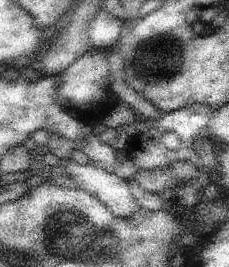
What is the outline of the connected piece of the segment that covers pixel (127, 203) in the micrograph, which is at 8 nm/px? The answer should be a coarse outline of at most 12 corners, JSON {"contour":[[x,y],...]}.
{"contour":[[61,160],[77,190],[97,196],[113,216],[139,210],[129,182],[89,164]]}

